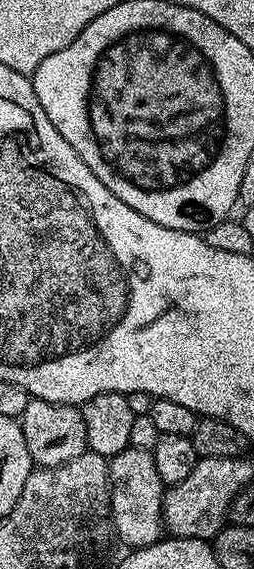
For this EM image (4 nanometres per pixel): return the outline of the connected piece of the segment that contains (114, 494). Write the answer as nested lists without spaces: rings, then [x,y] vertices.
[[[128,447],[123,453],[112,456],[109,465],[109,513],[111,527],[126,543],[126,548],[136,549],[150,547],[163,537],[165,523],[161,520],[163,513],[163,497],[167,487],[161,482],[159,469],[155,469],[155,461],[151,451]]]

